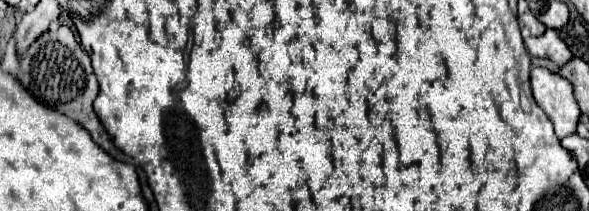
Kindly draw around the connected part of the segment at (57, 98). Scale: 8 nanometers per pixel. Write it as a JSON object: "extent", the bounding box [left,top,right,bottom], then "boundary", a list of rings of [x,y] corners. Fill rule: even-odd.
{"extent":[17,24,117,154],"boundary":[[[53,24],[51,30],[47,30],[47,34],[37,38],[29,46],[27,54],[23,54],[23,58],[21,58],[17,78],[19,78],[21,86],[25,86],[25,90],[33,98],[37,98],[43,106],[59,110],[61,114],[73,118],[91,134],[95,144],[99,144],[109,154],[117,154],[117,152],[113,152],[115,146],[93,110],[93,100],[97,96],[99,84],[93,74],[89,54],[81,48],[81,44],[75,40],[73,32],[65,24]]]}

